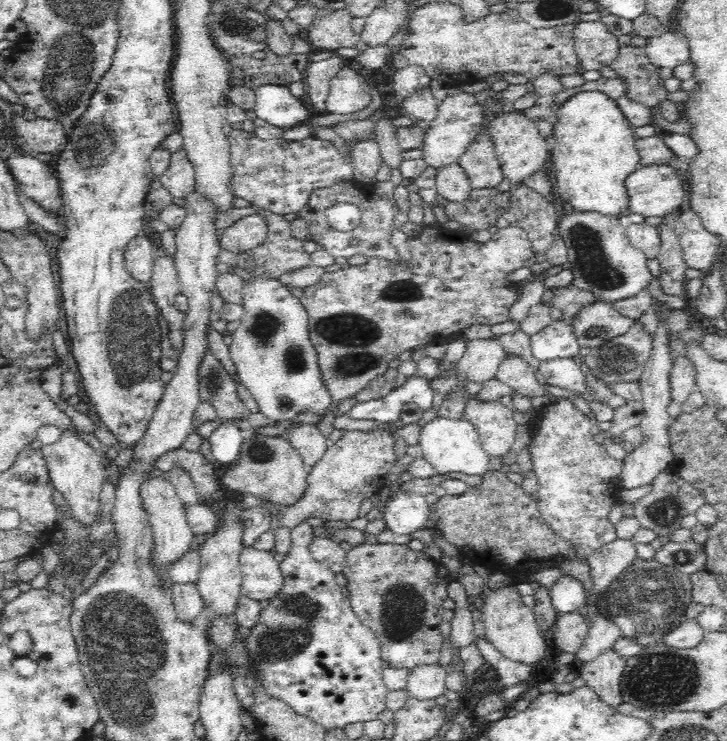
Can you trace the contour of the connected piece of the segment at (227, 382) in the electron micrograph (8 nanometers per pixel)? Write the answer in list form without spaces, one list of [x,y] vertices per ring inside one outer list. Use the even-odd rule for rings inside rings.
[[[208,345],[198,364],[198,396],[200,402],[210,403],[219,418],[243,419],[251,412],[237,393],[236,380],[211,353]]]

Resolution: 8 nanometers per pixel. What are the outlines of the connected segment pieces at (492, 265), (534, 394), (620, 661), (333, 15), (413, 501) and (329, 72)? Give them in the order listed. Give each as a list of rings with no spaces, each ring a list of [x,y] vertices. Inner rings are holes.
[[[442,225],[426,226],[418,236],[408,237],[406,244],[413,256],[410,260],[411,269],[408,271],[396,268],[395,264],[390,262],[390,260],[386,260],[386,258],[370,256],[366,264],[357,266],[347,264],[343,269],[339,269],[335,272],[325,271],[322,278],[320,278],[316,284],[303,289],[303,294],[299,297],[302,306],[304,306],[309,314],[311,341],[317,350],[323,381],[326,383],[327,389],[330,391],[334,402],[354,397],[362,388],[368,386],[370,380],[374,380],[374,378],[380,376],[380,374],[384,374],[389,368],[388,364],[395,358],[398,358],[402,352],[406,352],[406,350],[414,351],[416,346],[420,346],[420,344],[446,342],[461,335],[464,328],[468,328],[472,326],[472,324],[486,324],[486,326],[491,327],[492,324],[506,322],[506,320],[508,320],[508,308],[510,308],[512,303],[517,299],[517,284],[508,280],[507,276],[510,272],[518,270],[518,268],[532,266],[532,264],[536,262],[536,256],[534,251],[532,251],[532,245],[527,232],[520,227],[512,225],[507,228],[498,229],[498,232],[491,234],[490,240],[485,243],[471,240],[469,236],[464,235],[462,230],[453,231]]]
[[[508,355],[501,362],[495,378],[508,385],[513,393],[530,399],[530,402],[532,398],[538,398],[545,393],[545,389],[536,380],[530,363],[520,357]]]
[[[610,648],[595,660],[584,662],[580,666],[580,674],[588,688],[596,692],[608,706],[616,707],[623,703],[620,682],[626,664],[627,660],[615,648]]]
[[[346,9],[329,10],[304,34],[313,49],[344,52],[358,42],[355,32],[350,27],[352,16]]]
[[[399,490],[390,494],[382,511],[387,528],[398,535],[412,535],[430,527],[432,514],[425,497]]]
[[[332,56],[328,60],[320,60],[320,62],[312,62],[305,71],[303,83],[306,89],[308,101],[312,102],[312,106],[318,110],[317,116],[327,115],[328,112],[328,96],[332,78],[342,70],[346,60],[342,60],[342,56]]]

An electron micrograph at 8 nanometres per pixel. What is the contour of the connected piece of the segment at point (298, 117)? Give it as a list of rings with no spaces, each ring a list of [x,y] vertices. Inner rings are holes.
[[[262,86],[255,94],[253,111],[256,112],[256,117],[282,130],[297,127],[313,116],[306,109],[304,101],[294,97],[286,86]]]

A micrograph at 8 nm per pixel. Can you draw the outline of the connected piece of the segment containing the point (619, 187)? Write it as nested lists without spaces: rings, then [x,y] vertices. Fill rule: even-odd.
[[[587,91],[576,93],[571,96],[567,101],[562,103],[559,108],[557,108],[555,114],[553,115],[553,138],[555,140],[553,149],[551,150],[552,164],[554,164],[554,172],[556,178],[556,184],[554,184],[555,192],[560,198],[564,199],[566,209],[571,209],[572,212],[576,213],[598,213],[605,217],[616,217],[616,220],[625,221],[625,216],[630,213],[629,204],[630,198],[628,197],[628,190],[626,187],[626,182],[628,177],[631,176],[633,172],[636,172],[641,165],[640,155],[638,149],[635,147],[635,142],[637,141],[636,136],[634,136],[634,128],[628,123],[626,116],[622,113],[622,110],[617,106],[616,102],[612,100],[607,94],[599,91]]]

